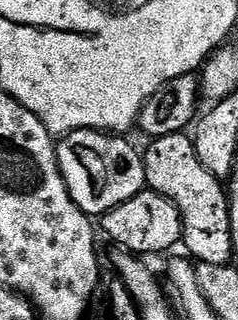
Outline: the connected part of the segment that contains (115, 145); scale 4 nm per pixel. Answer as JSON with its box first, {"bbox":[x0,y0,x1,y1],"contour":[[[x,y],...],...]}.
{"bbox":[58,129,147,214],"contour":[[[72,129],[58,142],[59,170],[69,195],[82,213],[105,214],[113,207],[125,203],[125,199],[133,199],[133,195],[144,192],[147,180],[143,153],[123,140],[127,139],[107,131]]]}

